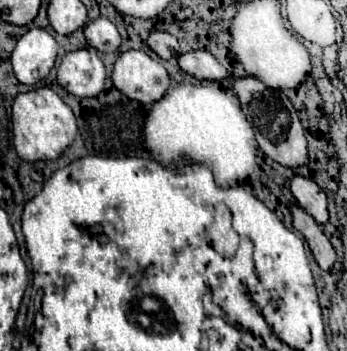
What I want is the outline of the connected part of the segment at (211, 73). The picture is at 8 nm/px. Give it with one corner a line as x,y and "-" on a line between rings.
192,50
192,52
180,54
178,66
184,72
188,72
196,78
202,78
202,80
222,80
228,76
226,68
220,66
220,62
206,50

